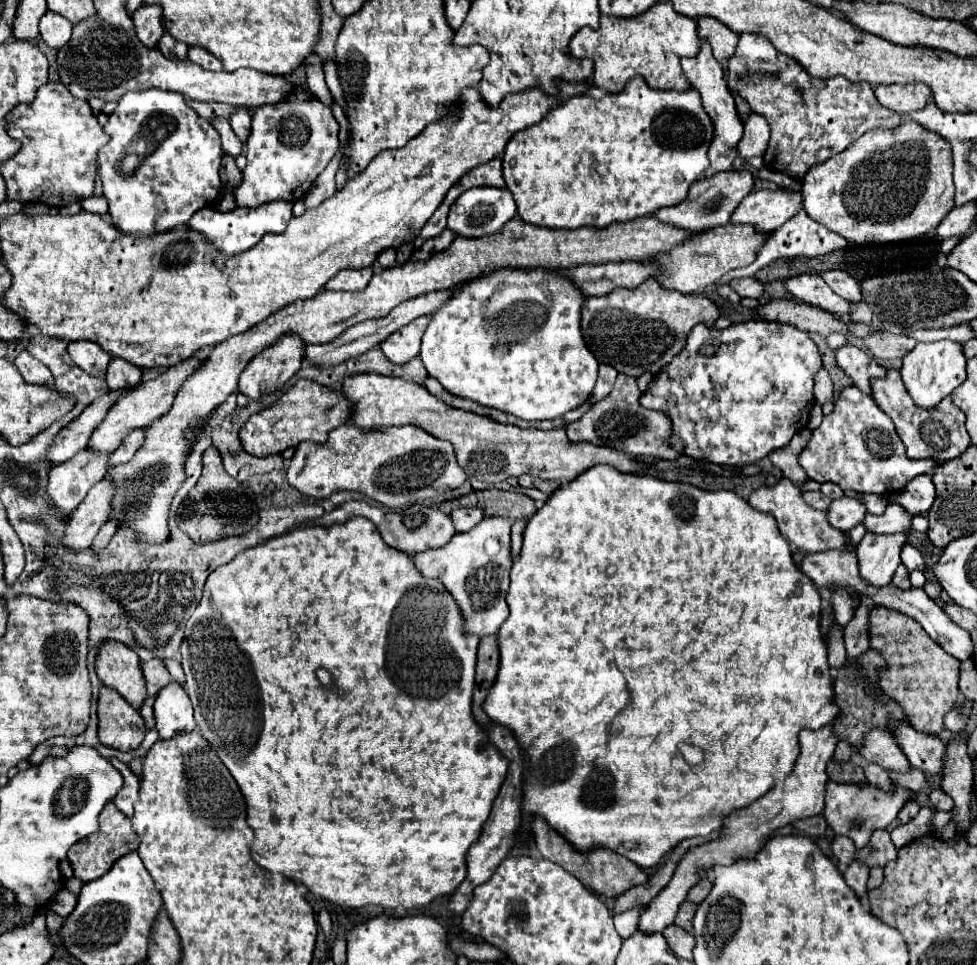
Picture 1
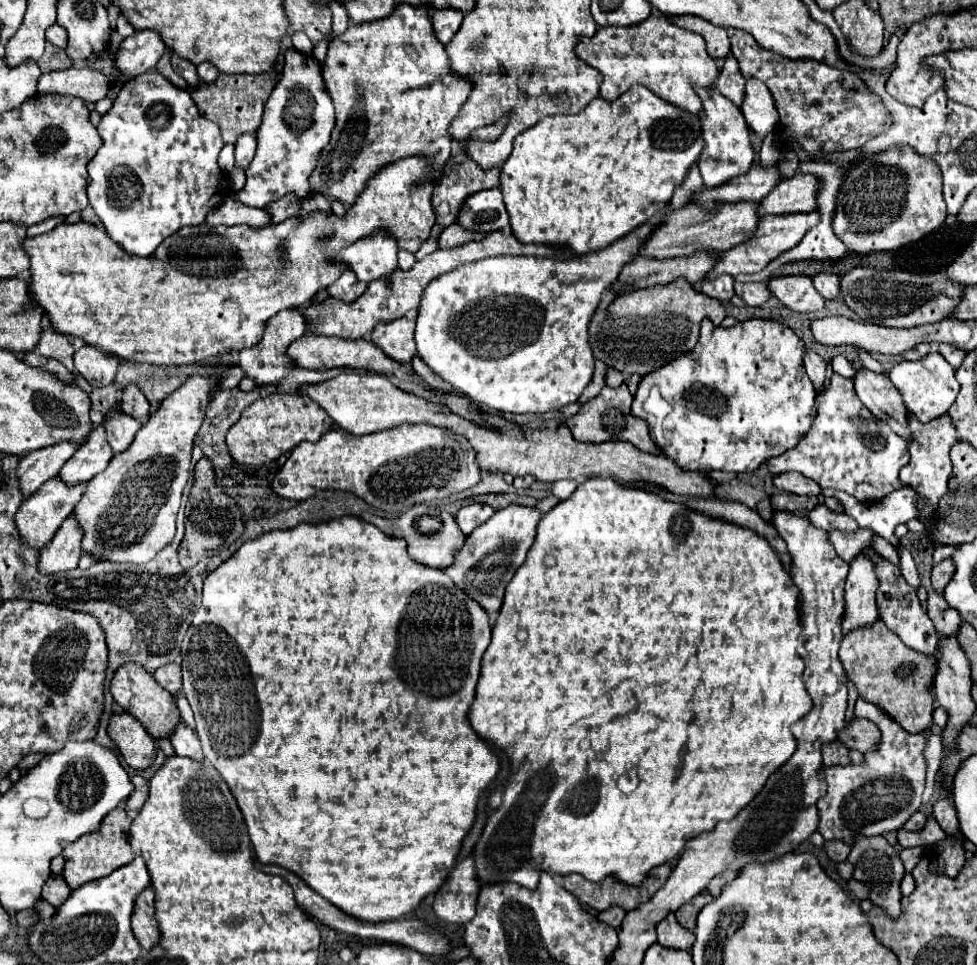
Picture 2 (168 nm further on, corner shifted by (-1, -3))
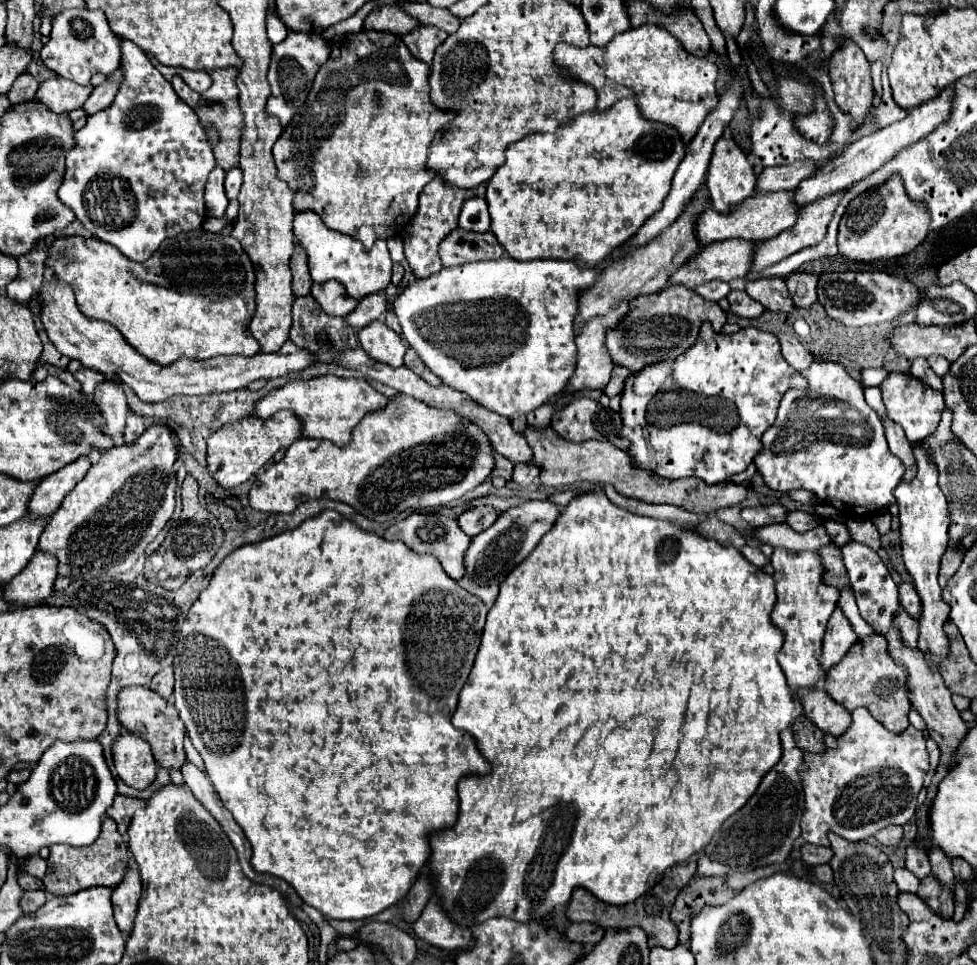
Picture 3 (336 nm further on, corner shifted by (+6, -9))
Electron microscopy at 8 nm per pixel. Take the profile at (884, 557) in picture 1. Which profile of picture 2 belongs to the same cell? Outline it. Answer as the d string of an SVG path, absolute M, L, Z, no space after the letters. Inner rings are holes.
M861 552L851 562L845 584L845 616L843 616L845 634L859 626L869 626L879 618L877 588L879 578L875 574L875 562Z

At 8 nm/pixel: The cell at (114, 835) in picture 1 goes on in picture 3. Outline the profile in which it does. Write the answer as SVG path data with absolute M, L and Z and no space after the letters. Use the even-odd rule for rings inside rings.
M104 818L102 832L94 844L84 848L64 846L64 844L50 848L48 872L42 878L42 882L48 894L70 896L92 886L118 886L124 878L126 866L128 866L128 848L116 830L116 822L112 818Z

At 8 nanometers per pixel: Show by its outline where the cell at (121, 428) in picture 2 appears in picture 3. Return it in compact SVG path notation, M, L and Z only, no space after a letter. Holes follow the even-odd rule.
M114 376L112 380L100 382L100 386L96 386L94 390L94 402L102 410L102 416L106 418L106 426L102 428L104 434L120 442L128 416L128 404L120 380Z

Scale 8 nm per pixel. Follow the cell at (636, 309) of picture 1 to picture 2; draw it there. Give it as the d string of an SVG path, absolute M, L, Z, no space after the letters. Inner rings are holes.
M675 280L665 286L651 286L643 290L627 290L605 310L595 310L589 322L589 346L595 360L617 368L621 374L645 376L685 352L691 352L699 340L703 318L709 318L715 326L719 326L725 318L725 308L719 300L697 292L687 280Z

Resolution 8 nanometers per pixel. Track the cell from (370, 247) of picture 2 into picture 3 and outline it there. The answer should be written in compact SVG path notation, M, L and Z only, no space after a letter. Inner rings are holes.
M310 212L296 214L294 234L296 234L296 240L308 250L308 268L310 268L310 278L314 282L338 280L340 284L344 284L348 296L356 300L362 300L368 294L382 292L388 288L390 276L392 276L392 260L386 248L386 240L376 240L372 250L366 252L358 240L352 240L350 236L344 236L336 230L326 228L320 216Z

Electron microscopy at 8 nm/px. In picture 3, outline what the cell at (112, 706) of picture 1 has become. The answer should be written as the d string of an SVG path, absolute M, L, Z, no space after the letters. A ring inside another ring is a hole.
M126 730L120 734L114 746L114 768L120 780L136 790L148 788L158 772L148 742L128 734Z

